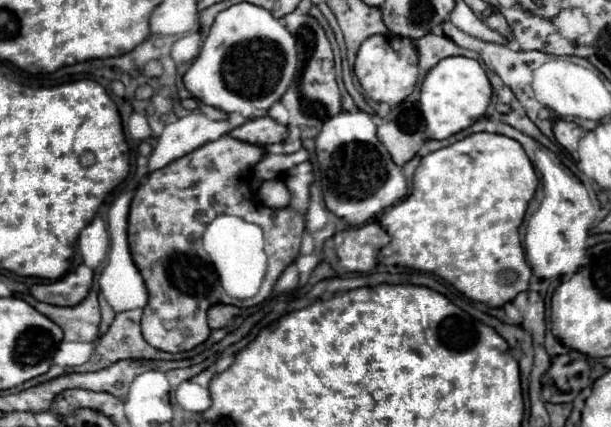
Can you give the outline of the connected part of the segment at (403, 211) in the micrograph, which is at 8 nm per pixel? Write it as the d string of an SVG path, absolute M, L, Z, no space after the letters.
M473 133L469 137L465 137L463 141L457 141L445 149L439 149L439 151L433 151L429 155L425 155L415 171L415 177L413 177L413 191L409 197L405 197L403 201L395 203L391 209L385 209L381 219L379 219L379 225L389 233L391 241L379 251L379 263L383 265L401 265L401 267L409 267L409 269L415 269L415 271L425 271L425 273L435 273L437 277L449 281L457 291L461 291L463 295L467 295L469 299L473 301L479 301L479 303L485 303L489 307L503 307L505 303L513 301L521 291L527 291L529 287L529 277L531 277L531 269L525 261L525 253L523 253L523 247L521 247L521 239L519 239L519 225L523 221L523 215L527 211L527 205L529 205L529 199L535 195L535 189L539 185L539 179L537 179L537 173L527 157L527 153L521 149L521 145L517 141L513 141L511 137L505 137L505 135L497 135L497 133Z

